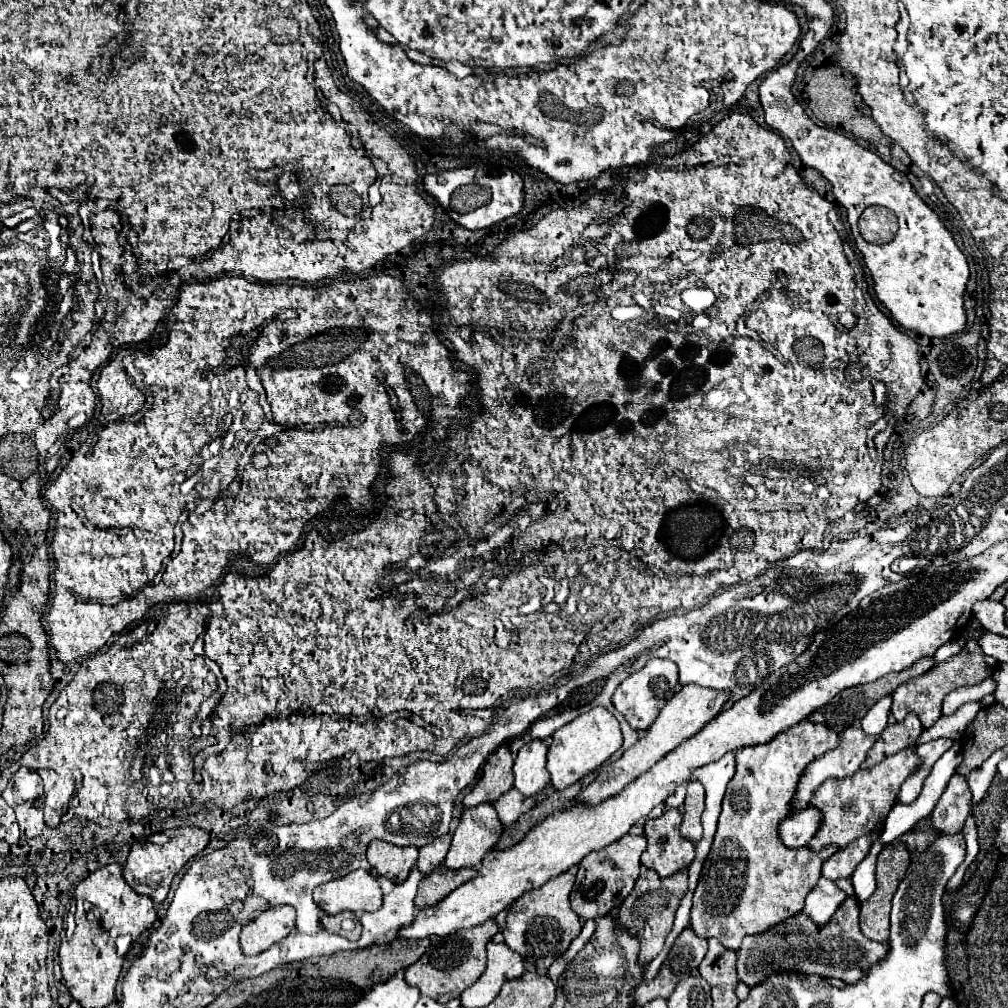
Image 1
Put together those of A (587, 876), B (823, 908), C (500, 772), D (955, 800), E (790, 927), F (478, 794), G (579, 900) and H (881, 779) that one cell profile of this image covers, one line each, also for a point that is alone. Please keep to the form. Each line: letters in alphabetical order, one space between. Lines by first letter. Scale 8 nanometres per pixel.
A G
B
C F
D
E
H

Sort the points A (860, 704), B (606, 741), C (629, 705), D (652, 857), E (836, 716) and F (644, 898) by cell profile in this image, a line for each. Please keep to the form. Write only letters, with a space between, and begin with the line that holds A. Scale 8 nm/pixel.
A E
B
C
D
F

